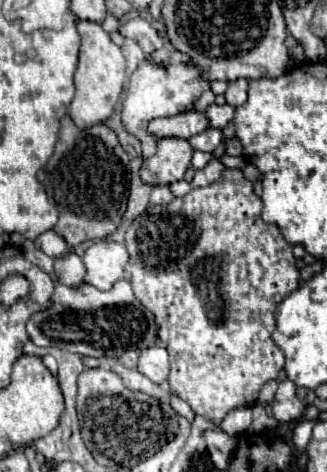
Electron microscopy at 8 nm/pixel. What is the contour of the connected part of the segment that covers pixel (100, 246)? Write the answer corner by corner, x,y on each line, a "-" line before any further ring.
98,241
94,243
86,255
84,255
84,265
86,265
86,277
84,281
88,285
94,285
96,289
108,291
114,287
116,281
124,277
124,267
128,263
130,255
122,243
116,241

